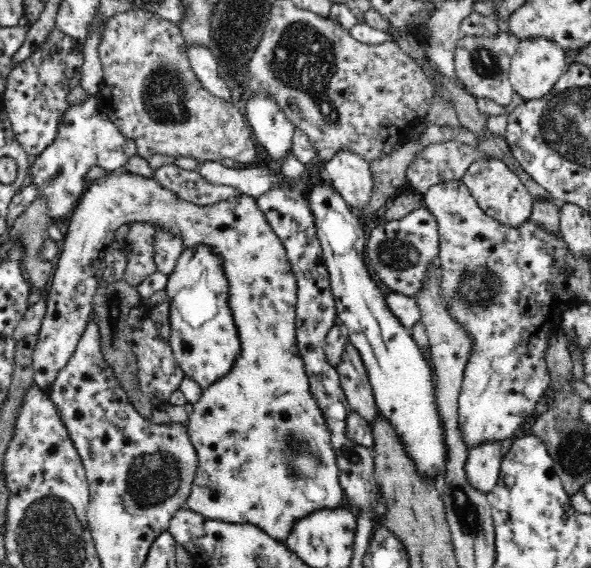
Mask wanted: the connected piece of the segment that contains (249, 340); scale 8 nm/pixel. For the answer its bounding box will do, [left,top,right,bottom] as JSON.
[32,170,345,543]

